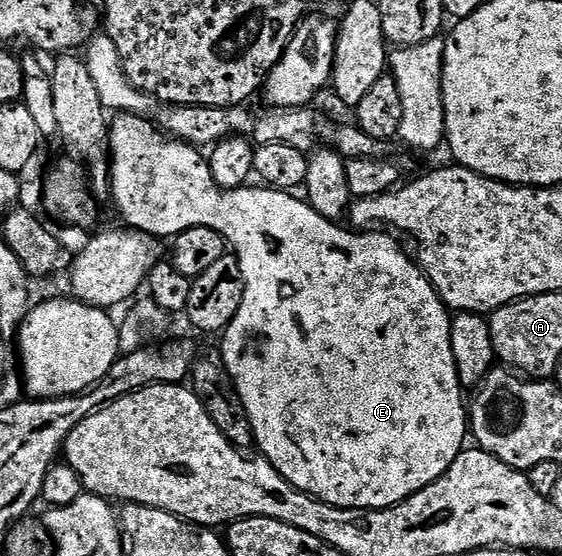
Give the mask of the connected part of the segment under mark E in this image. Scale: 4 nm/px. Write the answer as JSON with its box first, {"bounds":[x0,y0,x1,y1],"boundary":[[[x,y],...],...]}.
{"bounds":[107,112,467,510],"boundary":[[[137,112],[118,113],[114,117],[117,119],[113,118],[108,127],[107,154],[111,159],[112,201],[117,201],[118,212],[129,220],[128,225],[134,230],[142,230],[144,234],[162,240],[172,240],[187,228],[215,228],[215,232],[224,236],[232,253],[237,255],[239,268],[243,268],[243,304],[239,304],[235,320],[231,320],[223,332],[222,338],[225,339],[219,343],[219,349],[227,364],[227,372],[231,372],[231,380],[239,392],[239,400],[243,400],[243,408],[247,408],[256,449],[261,449],[258,451],[297,490],[348,510],[385,510],[439,480],[439,476],[443,476],[443,472],[447,472],[461,451],[466,449],[467,402],[461,399],[463,387],[455,368],[455,355],[451,353],[450,311],[437,295],[431,280],[411,257],[410,251],[408,254],[389,234],[344,230],[336,221],[319,216],[308,201],[300,197],[292,198],[295,196],[284,190],[266,188],[261,184],[246,184],[233,190],[221,187],[212,178],[206,155],[198,147],[162,132],[154,123],[153,127],[139,115]]]}

